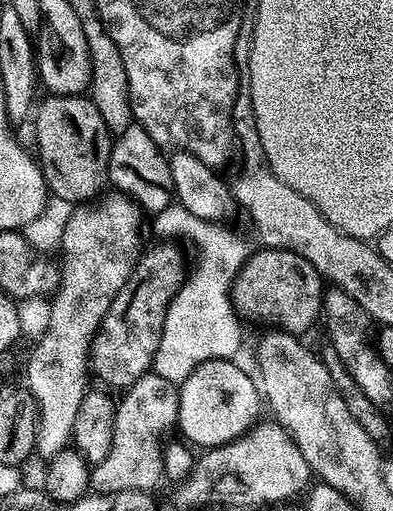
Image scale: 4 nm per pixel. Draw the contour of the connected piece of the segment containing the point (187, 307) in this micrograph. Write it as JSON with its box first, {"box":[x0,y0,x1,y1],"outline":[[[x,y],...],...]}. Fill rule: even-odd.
{"box":[153,204,248,384],"outline":[[[172,204],[164,208],[160,213],[153,215],[154,230],[162,238],[187,238],[194,245],[198,253],[198,259],[194,262],[194,271],[187,273],[182,280],[174,299],[170,301],[170,307],[164,320],[164,332],[160,336],[160,348],[156,348],[153,373],[164,376],[164,380],[180,384],[200,364],[217,358],[235,357],[234,353],[242,346],[242,326],[238,323],[239,315],[236,313],[230,296],[230,290],[234,287],[234,278],[240,272],[242,265],[246,263],[248,249],[246,242],[238,234],[233,234],[228,227],[222,226],[221,221],[206,222],[203,218],[192,216],[192,212],[185,210],[183,206]]]}

